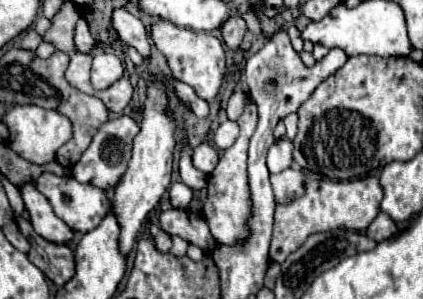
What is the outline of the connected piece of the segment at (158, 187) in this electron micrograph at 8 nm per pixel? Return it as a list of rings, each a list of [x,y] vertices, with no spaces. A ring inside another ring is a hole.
[[[148,80],[148,98],[144,104],[144,116],[140,122],[140,134],[134,138],[134,150],[132,160],[128,164],[128,170],[120,184],[116,186],[116,194],[112,200],[114,216],[120,226],[118,236],[118,248],[122,256],[128,256],[132,252],[132,246],[136,242],[136,236],[140,232],[140,226],[148,212],[156,208],[162,194],[170,186],[170,172],[172,172],[172,154],[176,150],[176,118],[168,112],[168,96],[164,90],[164,82]]]

